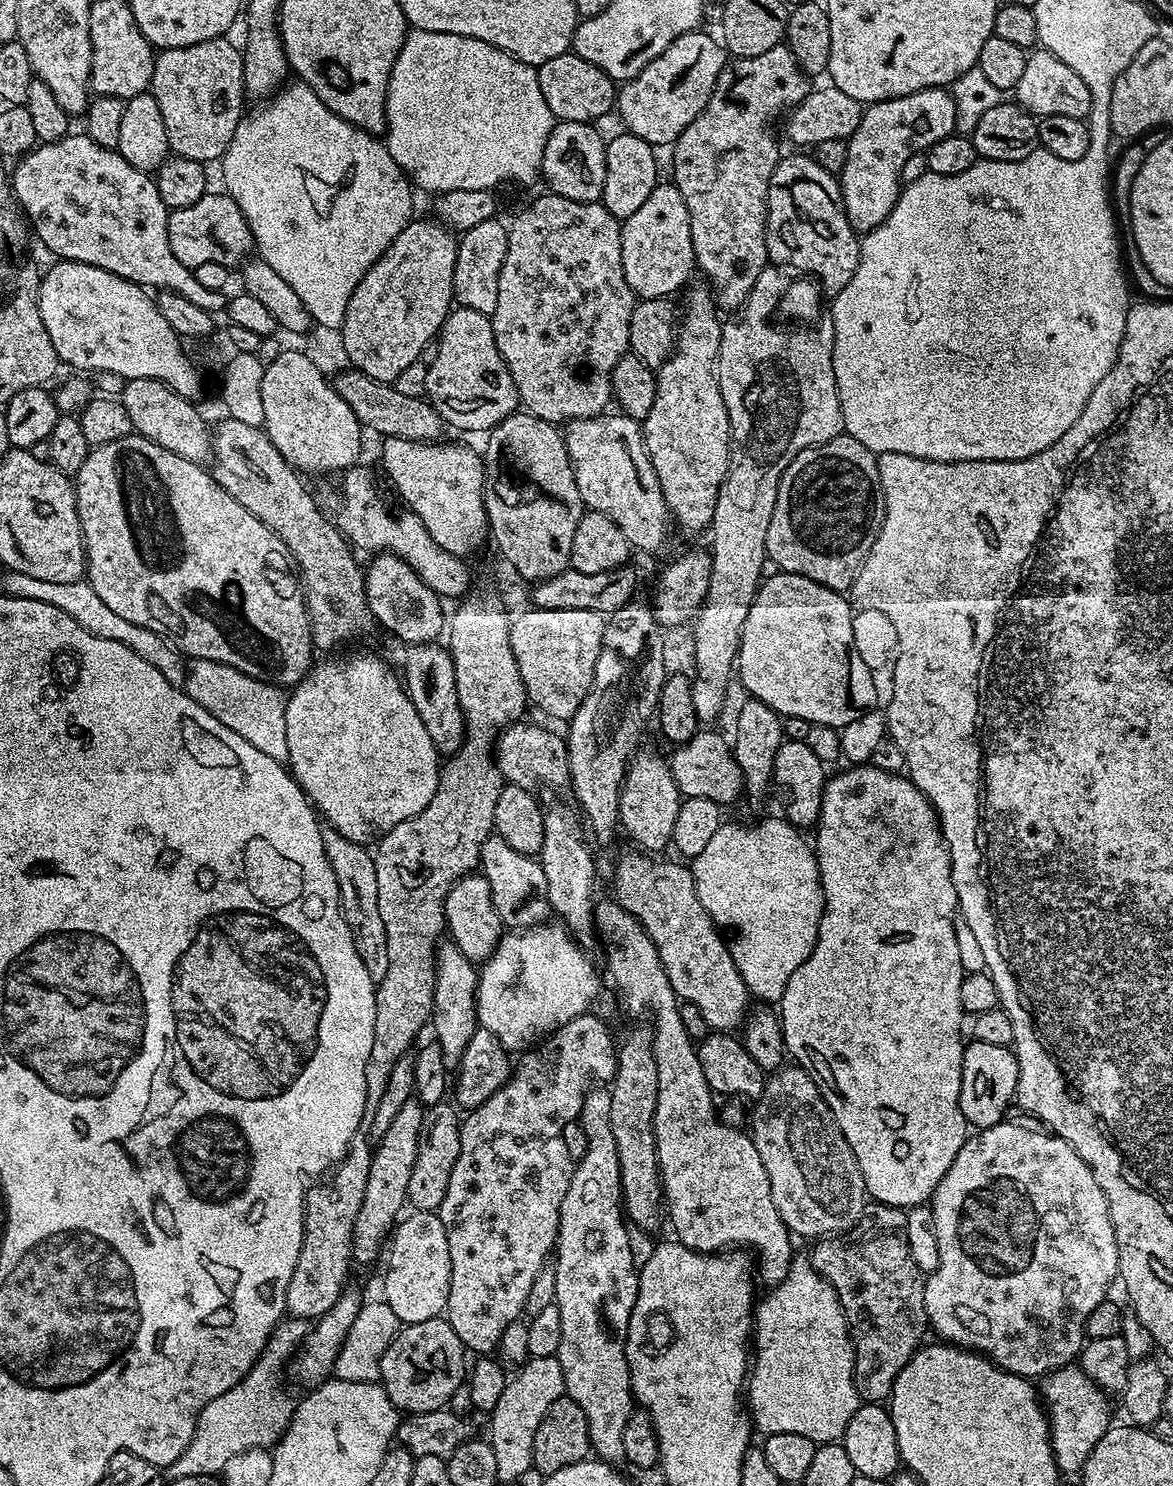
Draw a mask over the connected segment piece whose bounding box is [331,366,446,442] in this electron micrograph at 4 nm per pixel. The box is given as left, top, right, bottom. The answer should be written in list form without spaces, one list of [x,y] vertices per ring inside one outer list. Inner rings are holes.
[[[347,367],[338,372],[331,381],[332,388],[339,394],[346,405],[357,416],[358,422],[369,432],[377,432],[380,438],[393,436],[394,438],[406,438],[407,440],[423,440],[436,442],[446,432],[444,419],[436,409],[424,398],[410,398],[400,393],[392,384],[383,384],[366,374],[362,374],[357,368]]]

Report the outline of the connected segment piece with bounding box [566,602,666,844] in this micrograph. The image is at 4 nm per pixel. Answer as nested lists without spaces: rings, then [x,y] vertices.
[[[629,602],[623,604],[618,610],[607,613],[604,621],[604,648],[598,654],[598,662],[594,666],[594,678],[590,690],[586,694],[586,698],[582,702],[582,706],[578,706],[578,710],[573,714],[570,723],[567,725],[566,743],[568,746],[568,778],[570,781],[570,789],[576,795],[576,800],[580,803],[580,808],[584,811],[584,816],[588,819],[588,828],[596,835],[596,840],[600,844],[608,844],[612,840],[612,834],[618,830],[620,823],[620,787],[624,785],[624,773],[628,771],[628,762],[632,759],[637,751],[636,743],[640,740],[640,735],[644,732],[644,727],[648,724],[648,719],[653,719],[656,711],[656,705],[660,698],[660,688],[664,685],[666,679],[666,671],[664,672],[664,640],[660,637],[662,633],[662,625],[657,622],[656,616],[652,613],[651,607],[647,603],[636,604],[637,602]]]

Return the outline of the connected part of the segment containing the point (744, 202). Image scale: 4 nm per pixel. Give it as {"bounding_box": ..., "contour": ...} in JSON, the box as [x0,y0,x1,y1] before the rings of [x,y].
{"bounding_box":[670,42,814,314],"contour":[[[781,42],[778,46],[766,50],[766,54],[758,54],[754,58],[742,56],[729,59],[728,63],[724,65],[722,74],[718,74],[718,82],[714,86],[714,94],[710,94],[710,102],[706,102],[702,114],[698,114],[698,118],[694,118],[694,122],[690,122],[690,126],[686,126],[686,130],[682,130],[682,134],[676,139],[675,144],[671,145],[672,176],[670,176],[670,180],[682,194],[682,202],[686,202],[686,210],[690,214],[690,234],[694,242],[696,268],[708,275],[709,281],[707,280],[707,283],[712,289],[712,295],[716,298],[717,309],[721,313],[735,314],[739,312],[744,307],[750,290],[754,290],[754,282],[758,282],[758,274],[762,274],[762,270],[769,267],[770,261],[768,259],[768,247],[766,246],[766,234],[768,233],[768,187],[770,186],[770,178],[774,174],[778,162],[782,159],[780,144],[776,141],[776,132],[772,127],[775,126],[776,119],[780,115],[781,119],[789,109],[803,102],[812,91],[814,91],[813,81],[808,73],[800,67],[799,60],[794,58],[794,54],[788,49],[787,43]]]}

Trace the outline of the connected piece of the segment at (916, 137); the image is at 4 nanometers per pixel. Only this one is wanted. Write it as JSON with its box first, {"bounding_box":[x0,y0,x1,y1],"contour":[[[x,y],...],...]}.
{"bounding_box":[839,87,956,234],"contour":[[[947,87],[927,88],[914,94],[906,94],[902,98],[880,100],[864,108],[862,118],[858,122],[858,130],[847,139],[845,168],[839,172],[840,193],[844,198],[844,213],[850,218],[852,227],[863,234],[878,226],[894,210],[902,191],[902,166],[906,166],[906,158],[915,152],[924,152],[934,142],[953,135],[956,132],[955,99]]]}

